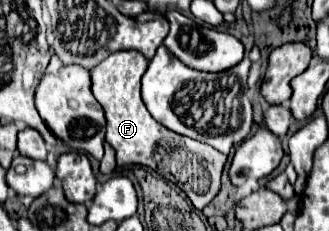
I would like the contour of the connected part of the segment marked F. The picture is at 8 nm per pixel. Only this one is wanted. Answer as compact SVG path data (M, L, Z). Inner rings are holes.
M121 50L109 54L93 72L93 94L105 110L107 116L107 136L105 140L117 152L117 166L125 164L141 164L159 174L165 180L179 184L179 188L189 196L197 210L203 210L221 188L221 172L225 168L227 156L217 152L215 148L175 134L163 128L159 122L151 120L143 100L141 100L141 76L147 70L147 58L137 50ZM183 184L183 186L181 186Z

